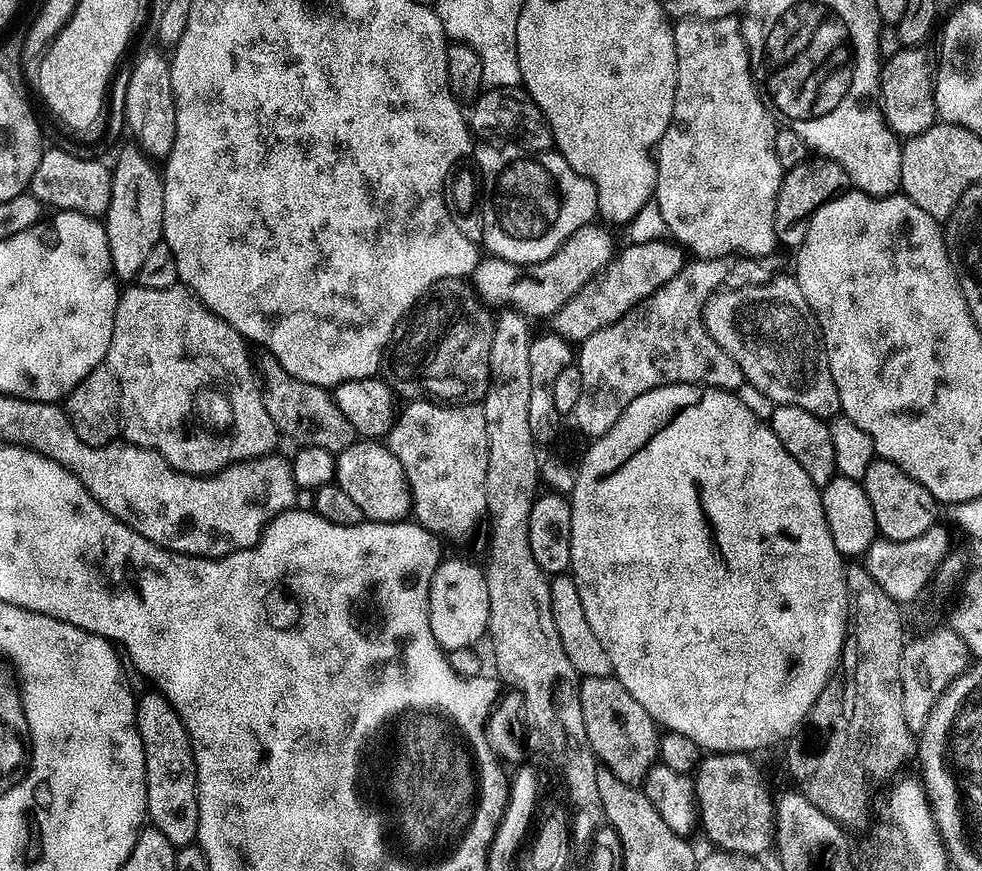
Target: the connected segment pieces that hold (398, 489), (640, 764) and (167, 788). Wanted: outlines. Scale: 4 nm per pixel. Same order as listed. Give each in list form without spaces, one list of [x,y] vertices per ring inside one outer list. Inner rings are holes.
[[[360,438],[339,452],[336,456],[335,483],[340,484],[346,494],[350,494],[365,518],[377,524],[403,521],[412,511],[412,491],[406,470],[402,470],[402,462],[394,458],[387,443],[379,439]]]
[[[585,676],[580,682],[582,722],[586,722],[586,738],[597,761],[622,782],[633,786],[643,781],[660,755],[661,733],[656,721],[634,702],[634,694],[616,681],[615,676]]]
[[[148,690],[136,702],[136,734],[142,738],[146,758],[147,819],[151,827],[170,838],[173,846],[184,848],[195,841],[198,830],[196,763],[186,726],[162,693]]]

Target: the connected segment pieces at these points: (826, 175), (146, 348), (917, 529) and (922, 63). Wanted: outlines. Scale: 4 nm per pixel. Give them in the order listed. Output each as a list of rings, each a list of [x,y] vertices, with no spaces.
[[[809,158],[798,166],[787,169],[780,177],[780,189],[774,210],[774,230],[777,241],[789,250],[800,247],[806,238],[808,220],[826,202],[849,191],[848,175],[842,166],[833,160]]]
[[[128,286],[121,291],[118,310],[114,314],[114,334],[110,338],[110,350],[106,361],[111,368],[114,378],[118,378],[120,387],[120,418],[122,421],[122,436],[127,443],[136,444],[139,448],[149,448],[162,458],[166,458],[168,465],[175,472],[185,472],[191,476],[211,476],[228,469],[232,464],[241,461],[257,460],[260,457],[275,453],[278,433],[274,426],[274,418],[266,412],[266,402],[262,391],[261,381],[258,379],[254,360],[248,357],[249,345],[243,336],[236,333],[225,320],[218,319],[197,296],[193,296],[187,288],[177,286],[166,290],[150,290],[139,286]]]
[[[874,458],[870,466],[866,466],[863,481],[866,498],[870,498],[870,507],[874,510],[876,531],[885,540],[906,542],[910,538],[918,538],[918,534],[926,534],[937,523],[936,508],[938,501],[910,474],[906,474],[894,462]]]
[[[901,47],[894,58],[883,61],[880,70],[880,108],[889,128],[901,138],[917,136],[937,123],[936,100],[932,97],[934,68],[917,47]]]

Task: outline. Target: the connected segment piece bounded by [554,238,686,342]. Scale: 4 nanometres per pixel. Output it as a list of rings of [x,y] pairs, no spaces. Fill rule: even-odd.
[[[665,238],[621,247],[608,267],[594,277],[578,294],[562,306],[554,317],[555,329],[570,342],[583,342],[590,334],[598,334],[606,326],[618,322],[636,304],[641,304],[654,290],[666,286],[686,263],[686,252],[679,243]]]

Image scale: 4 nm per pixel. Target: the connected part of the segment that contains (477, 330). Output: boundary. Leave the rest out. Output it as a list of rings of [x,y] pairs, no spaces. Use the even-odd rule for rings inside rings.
[[[455,276],[454,278],[446,278],[439,280],[433,284],[423,296],[417,300],[416,305],[412,307],[411,312],[398,322],[398,326],[394,330],[392,340],[388,343],[388,350],[386,353],[386,372],[388,368],[388,376],[386,375],[387,383],[390,385],[393,393],[400,392],[404,398],[416,398],[423,394],[425,397],[431,398],[433,401],[439,402],[445,406],[459,406],[465,404],[480,404],[483,401],[484,395],[488,393],[488,384],[491,382],[490,378],[490,342],[494,342],[494,326],[496,325],[493,313],[490,311],[489,305],[480,299],[475,287],[467,279]]]

